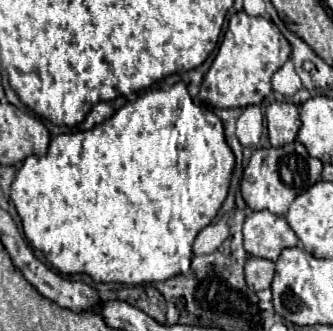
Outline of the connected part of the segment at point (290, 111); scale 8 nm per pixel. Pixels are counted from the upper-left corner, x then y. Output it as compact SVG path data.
M274 100L266 108L266 126L268 126L270 144L294 142L300 128L298 106L288 100Z

